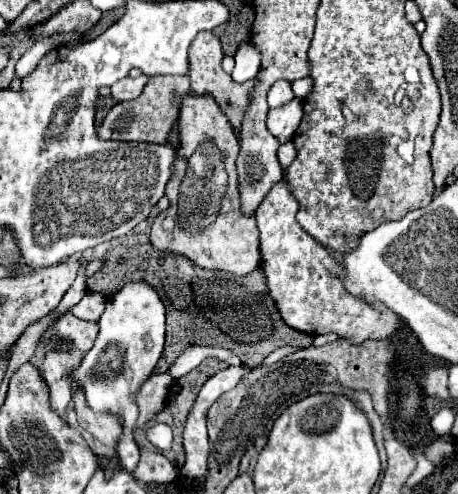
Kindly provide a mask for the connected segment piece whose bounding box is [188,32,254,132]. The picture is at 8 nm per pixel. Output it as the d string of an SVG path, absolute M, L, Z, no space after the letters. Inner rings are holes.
M198 32L198 36L192 40L190 44L190 52L188 52L188 64L190 64L190 82L192 82L192 90L196 94L210 94L214 96L214 100L218 102L218 106L226 112L228 120L232 122L234 132L238 132L240 124L242 124L242 116L244 110L250 104L250 92L254 88L254 80L248 80L246 84L236 84L224 70L222 70L222 48L218 44L218 36L214 32Z

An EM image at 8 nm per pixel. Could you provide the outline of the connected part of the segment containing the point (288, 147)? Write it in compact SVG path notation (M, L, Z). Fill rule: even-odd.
M286 142L286 144L280 146L280 150L278 150L278 160L280 160L282 168L288 168L288 166L292 164L294 154L296 154L296 152L294 152L294 144L292 144L292 142Z

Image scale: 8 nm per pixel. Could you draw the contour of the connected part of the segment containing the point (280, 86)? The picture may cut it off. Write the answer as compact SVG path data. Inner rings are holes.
M278 80L276 84L272 84L272 88L268 92L268 104L270 104L270 108L278 108L278 106L290 102L292 98L294 98L292 86L286 80Z

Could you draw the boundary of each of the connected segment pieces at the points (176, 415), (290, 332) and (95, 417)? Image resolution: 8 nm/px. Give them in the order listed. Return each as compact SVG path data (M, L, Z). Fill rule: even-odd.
M206 358L194 372L188 376L182 376L170 386L166 406L164 410L154 418L154 422L164 422L172 428L174 432L174 444L170 450L162 450L162 454L176 466L180 468L184 464L184 448L182 448L182 430L186 424L186 416L202 388L202 384L214 376L218 370L224 370L228 364L216 358Z
M140 244L134 248L116 246L104 254L104 266L100 272L88 278L88 290L98 292L110 300L122 284L128 280L146 280L158 288L162 302L166 304L166 346L154 368L156 374L168 372L170 364L188 344L206 344L234 350L242 364L254 368L262 360L282 348L308 348L314 342L312 334L298 332L284 324L272 296L268 294L266 276L262 268L246 276L232 276L220 270L204 270L190 262L186 256L158 250L152 244Z
M78 388L76 394L74 394L74 408L76 408L76 414L78 414L78 422L86 432L90 432L96 440L100 440L106 446L116 446L116 442L122 434L122 426L120 426L120 422L114 414L94 412L88 406L82 388Z

